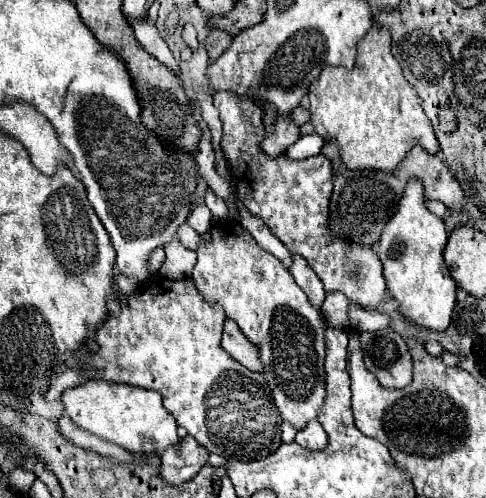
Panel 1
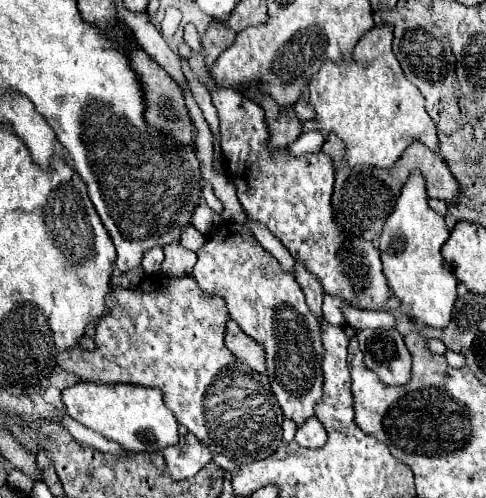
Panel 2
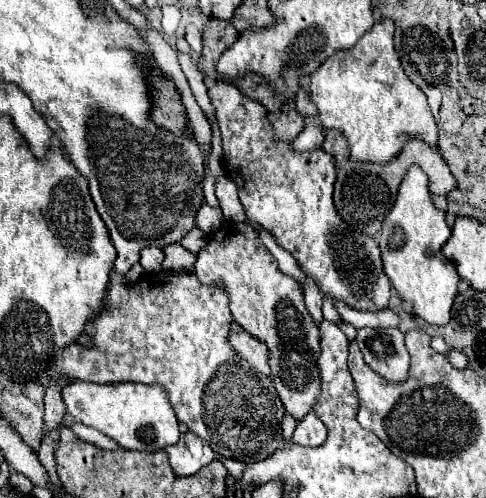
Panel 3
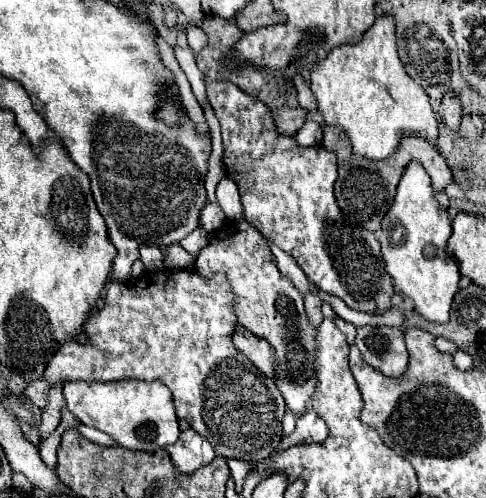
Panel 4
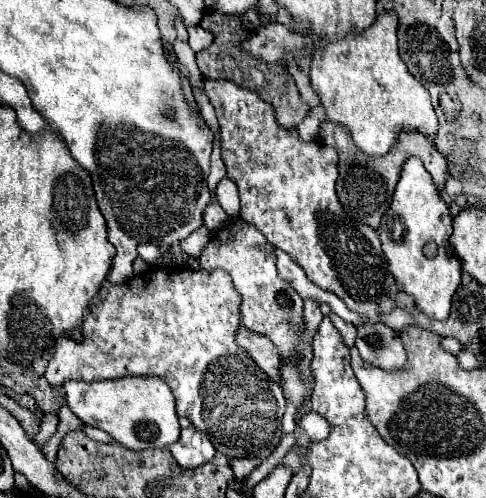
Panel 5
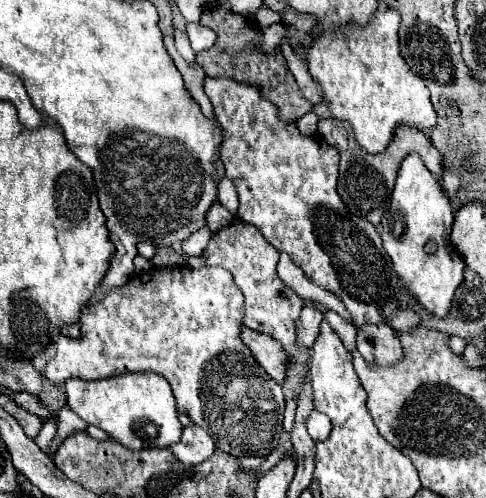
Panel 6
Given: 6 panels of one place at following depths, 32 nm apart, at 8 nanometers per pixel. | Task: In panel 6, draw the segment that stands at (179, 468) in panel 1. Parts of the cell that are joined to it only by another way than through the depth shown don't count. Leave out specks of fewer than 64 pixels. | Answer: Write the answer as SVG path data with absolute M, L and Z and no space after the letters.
M190 424L182 430L182 438L172 444L170 450L182 464L196 466L214 454L214 442L202 428Z

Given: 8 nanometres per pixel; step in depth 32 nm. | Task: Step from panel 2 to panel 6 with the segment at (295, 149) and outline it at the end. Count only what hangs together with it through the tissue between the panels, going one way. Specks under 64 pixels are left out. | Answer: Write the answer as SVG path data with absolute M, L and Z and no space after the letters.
M308 112L304 118L300 118L300 122L296 124L298 128L300 128L300 134L302 136L316 136L316 132L318 132L318 116L314 114L314 112Z

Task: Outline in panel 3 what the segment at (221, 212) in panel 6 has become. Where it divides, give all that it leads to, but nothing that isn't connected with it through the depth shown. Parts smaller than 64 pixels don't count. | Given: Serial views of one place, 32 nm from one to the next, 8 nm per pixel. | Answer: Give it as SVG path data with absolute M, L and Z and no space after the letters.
M206 202L202 204L202 208L196 212L196 228L200 228L204 234L212 234L222 226L222 210L220 208L212 208Z

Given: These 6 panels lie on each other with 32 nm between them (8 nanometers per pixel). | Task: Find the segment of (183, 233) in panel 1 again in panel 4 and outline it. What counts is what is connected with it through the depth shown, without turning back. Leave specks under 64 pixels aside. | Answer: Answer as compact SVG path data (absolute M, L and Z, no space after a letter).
M196 228L194 232L190 232L190 234L180 242L180 246L182 246L186 252L190 252L192 256L198 256L198 252L204 248L204 244L208 244L208 234L206 234L206 230L202 230L202 228Z

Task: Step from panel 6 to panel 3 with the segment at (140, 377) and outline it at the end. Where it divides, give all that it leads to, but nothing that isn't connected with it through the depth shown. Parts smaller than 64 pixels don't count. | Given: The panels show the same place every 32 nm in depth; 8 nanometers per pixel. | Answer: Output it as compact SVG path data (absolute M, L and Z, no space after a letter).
M72 382L62 390L62 400L66 404L68 414L90 428L106 434L116 440L126 450L140 452L156 452L164 450L170 444L176 444L178 420L168 404L168 396L164 388L118 382L118 384L92 384L92 382Z

